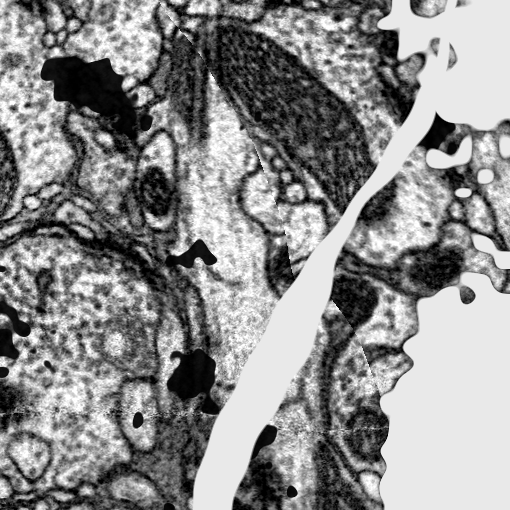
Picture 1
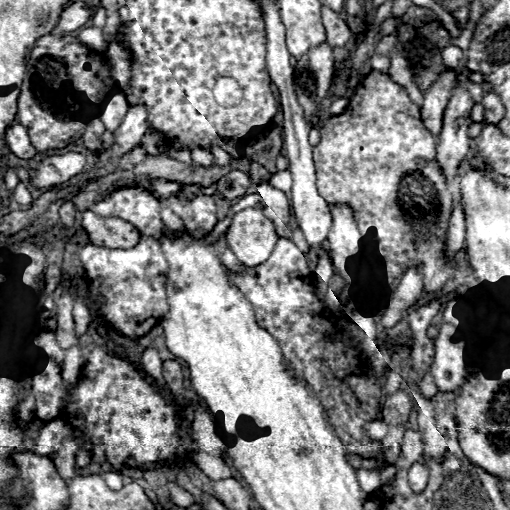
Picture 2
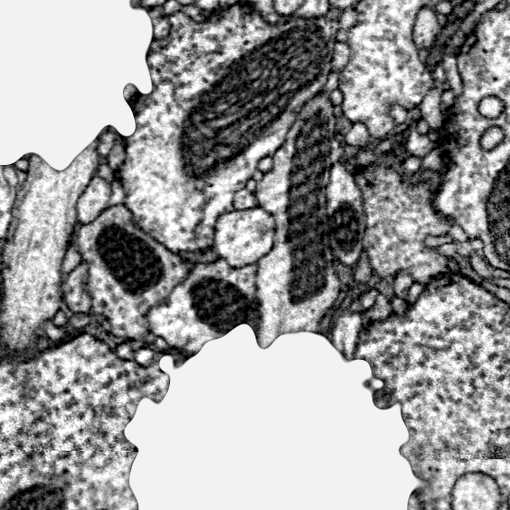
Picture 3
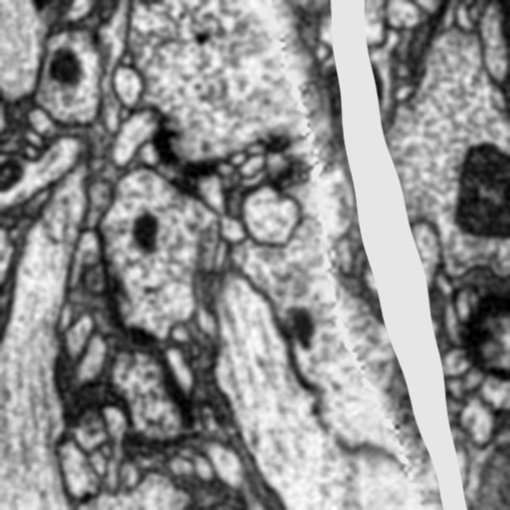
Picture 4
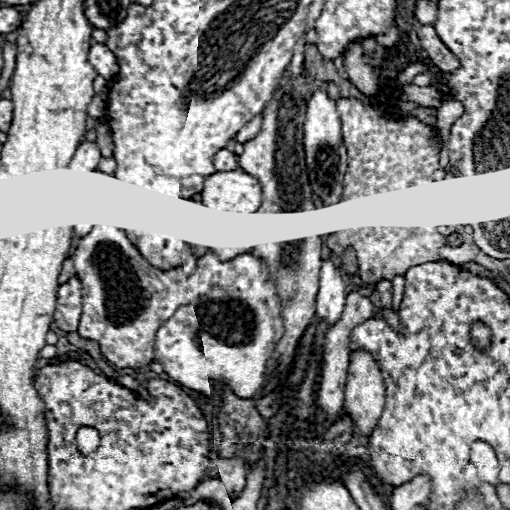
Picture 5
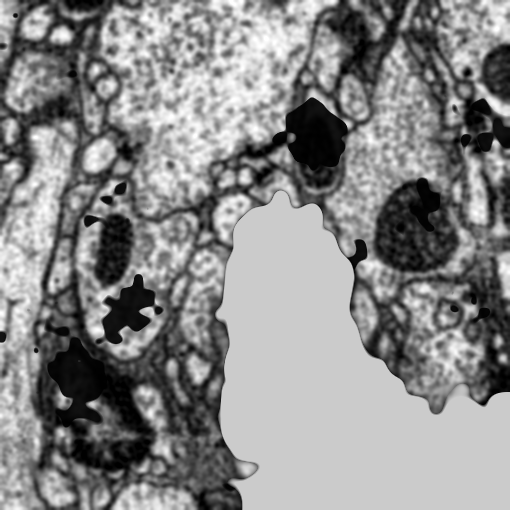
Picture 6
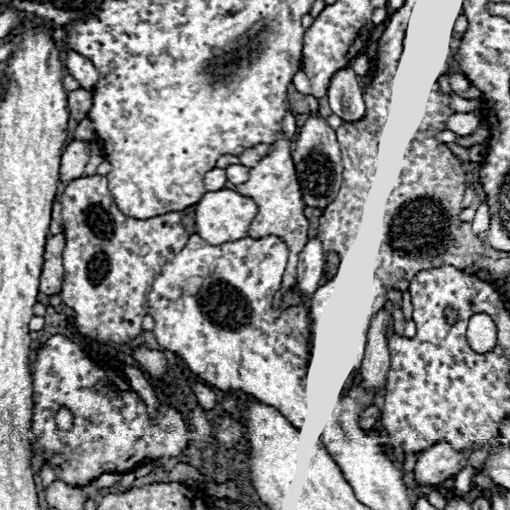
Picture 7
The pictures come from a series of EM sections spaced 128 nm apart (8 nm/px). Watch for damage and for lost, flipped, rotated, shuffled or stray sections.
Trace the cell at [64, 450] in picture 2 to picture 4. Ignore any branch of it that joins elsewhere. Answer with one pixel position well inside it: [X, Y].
[99, 461]

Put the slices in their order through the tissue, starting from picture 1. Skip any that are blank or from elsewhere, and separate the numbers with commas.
1, 3, 5, 7, 6, 4, 2

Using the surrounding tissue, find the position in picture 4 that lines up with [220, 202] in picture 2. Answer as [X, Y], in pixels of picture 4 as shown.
[239, 186]

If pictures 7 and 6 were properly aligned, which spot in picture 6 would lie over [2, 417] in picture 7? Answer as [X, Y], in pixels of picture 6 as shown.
[15, 420]

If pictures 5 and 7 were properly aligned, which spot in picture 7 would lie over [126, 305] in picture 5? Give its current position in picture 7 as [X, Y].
[110, 262]

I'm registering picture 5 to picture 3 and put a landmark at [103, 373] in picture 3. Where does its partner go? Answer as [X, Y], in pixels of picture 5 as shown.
[94, 387]

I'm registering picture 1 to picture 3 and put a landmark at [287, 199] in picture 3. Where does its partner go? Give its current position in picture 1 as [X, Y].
[220, 155]

